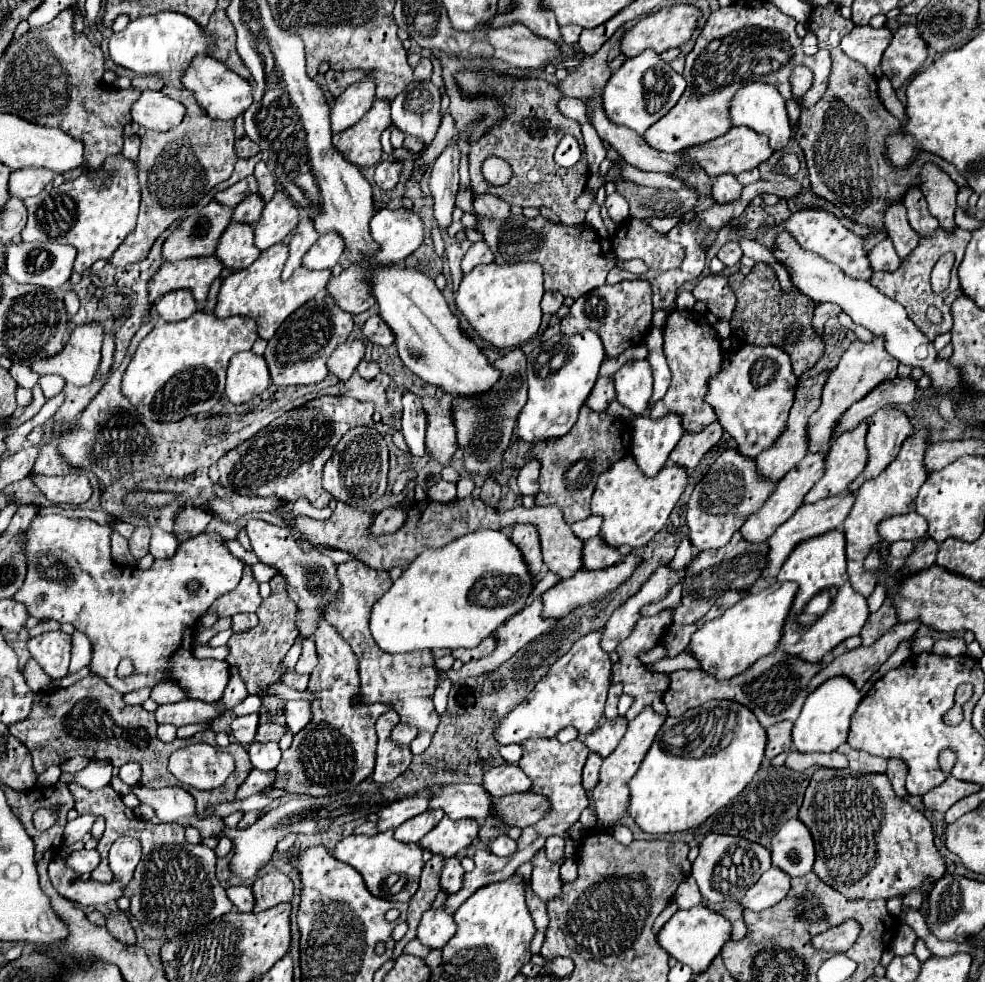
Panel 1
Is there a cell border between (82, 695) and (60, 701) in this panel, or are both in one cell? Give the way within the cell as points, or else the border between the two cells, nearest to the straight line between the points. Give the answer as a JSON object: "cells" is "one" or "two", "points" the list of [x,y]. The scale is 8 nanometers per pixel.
{"cells":"one","points":[[71,692]]}

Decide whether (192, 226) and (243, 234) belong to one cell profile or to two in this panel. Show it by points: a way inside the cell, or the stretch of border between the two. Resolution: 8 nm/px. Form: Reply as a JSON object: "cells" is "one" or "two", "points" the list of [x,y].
{"cells":"two","points":[[214,255],[216,244],[219,244],[220,236],[223,235],[225,229],[232,222]]}

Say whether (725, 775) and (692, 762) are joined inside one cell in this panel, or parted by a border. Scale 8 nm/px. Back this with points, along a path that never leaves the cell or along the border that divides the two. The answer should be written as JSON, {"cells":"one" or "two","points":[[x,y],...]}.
{"cells":"one","points":[[710,762]]}

